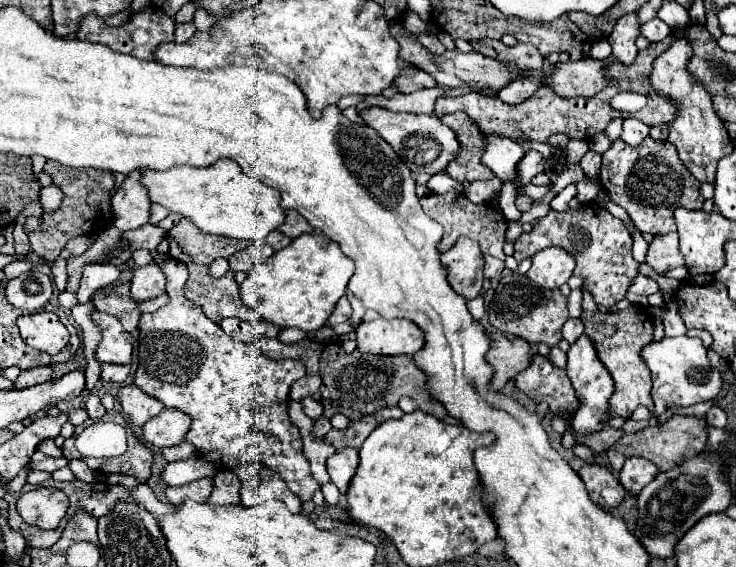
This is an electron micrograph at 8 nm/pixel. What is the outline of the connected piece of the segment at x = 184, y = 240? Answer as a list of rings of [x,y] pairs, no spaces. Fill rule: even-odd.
[[[181,219],[169,233],[169,255],[179,263],[199,263],[211,265],[213,259],[225,257],[229,259],[233,253],[249,247],[249,241],[241,239],[225,239],[199,231],[191,223],[191,219]]]

